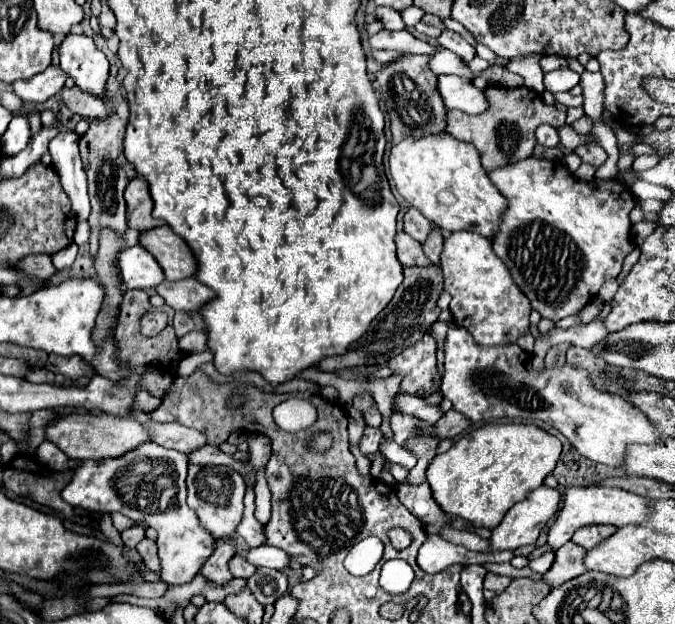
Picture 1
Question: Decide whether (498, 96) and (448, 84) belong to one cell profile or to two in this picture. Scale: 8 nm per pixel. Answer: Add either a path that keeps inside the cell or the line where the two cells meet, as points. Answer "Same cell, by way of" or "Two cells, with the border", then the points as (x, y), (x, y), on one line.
Two cells, with the border (448, 110), (464, 111), (465, 113), (470, 113), (471, 115), (480, 115), (481, 113), (488, 111), (489, 100), (487, 94), (485, 93), (485, 90)

